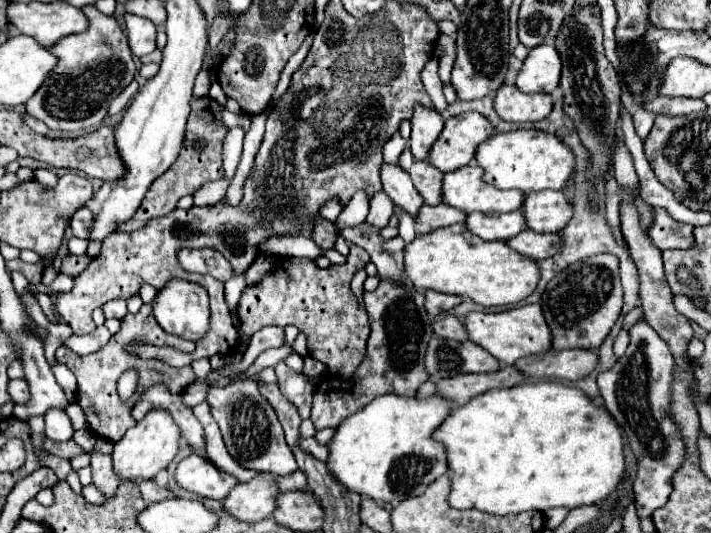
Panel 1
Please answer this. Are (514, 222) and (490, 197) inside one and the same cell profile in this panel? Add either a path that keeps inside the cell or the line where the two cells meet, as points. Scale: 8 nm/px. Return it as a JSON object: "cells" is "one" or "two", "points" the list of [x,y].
{"cells":"two","points":[[467,214],[473,212],[509,213],[512,211],[521,210]]}

